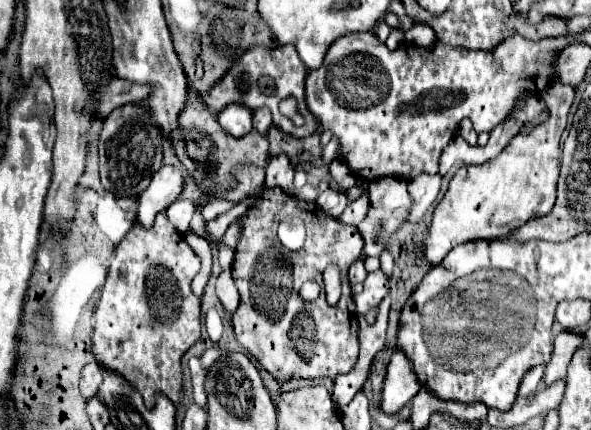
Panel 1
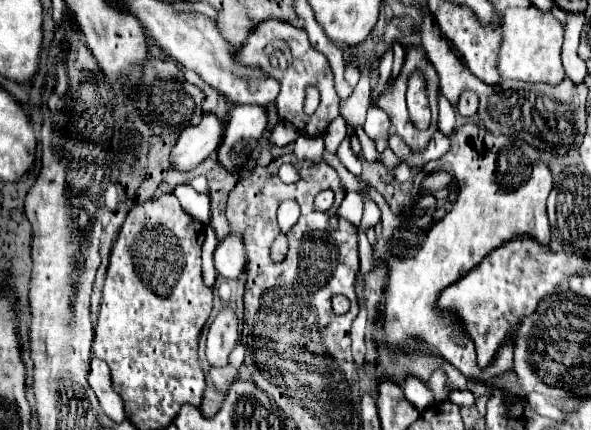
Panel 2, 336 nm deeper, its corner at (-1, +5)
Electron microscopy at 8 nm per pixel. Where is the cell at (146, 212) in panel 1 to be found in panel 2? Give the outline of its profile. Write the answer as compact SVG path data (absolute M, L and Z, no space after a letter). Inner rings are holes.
M204 114L198 126L186 128L170 154L170 164L178 172L188 172L206 160L222 142L224 124L214 114Z

